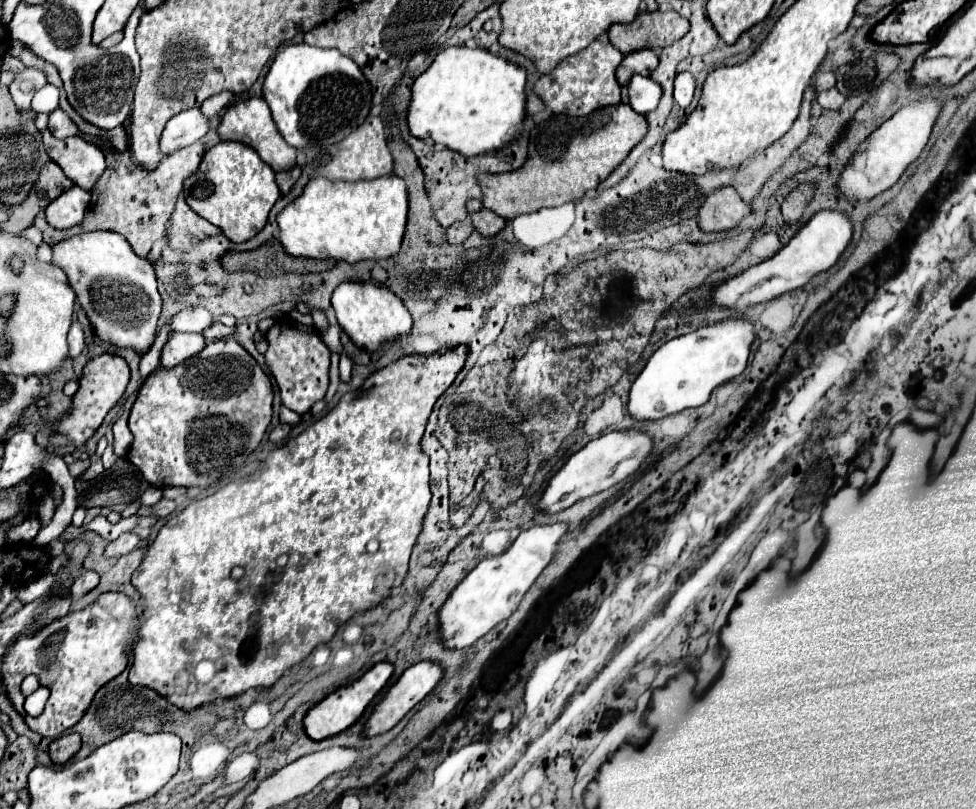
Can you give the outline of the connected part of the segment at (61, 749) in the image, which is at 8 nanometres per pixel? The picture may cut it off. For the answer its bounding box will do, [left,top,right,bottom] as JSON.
[49,732,81,764]

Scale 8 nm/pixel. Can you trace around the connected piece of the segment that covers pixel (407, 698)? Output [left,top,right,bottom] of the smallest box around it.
[363,662,443,738]

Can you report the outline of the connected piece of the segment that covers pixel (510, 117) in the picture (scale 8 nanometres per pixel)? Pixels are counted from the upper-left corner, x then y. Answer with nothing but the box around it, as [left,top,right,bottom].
[407,46,525,156]

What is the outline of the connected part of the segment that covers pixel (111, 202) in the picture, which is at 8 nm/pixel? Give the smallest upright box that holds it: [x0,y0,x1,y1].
[33,142,203,258]

